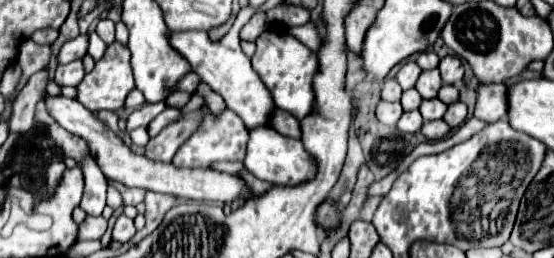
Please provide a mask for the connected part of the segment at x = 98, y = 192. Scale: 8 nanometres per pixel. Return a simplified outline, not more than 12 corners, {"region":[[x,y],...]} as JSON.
{"region":[[94,157],[80,161],[84,195],[80,207],[98,217],[106,207],[108,181]]}

